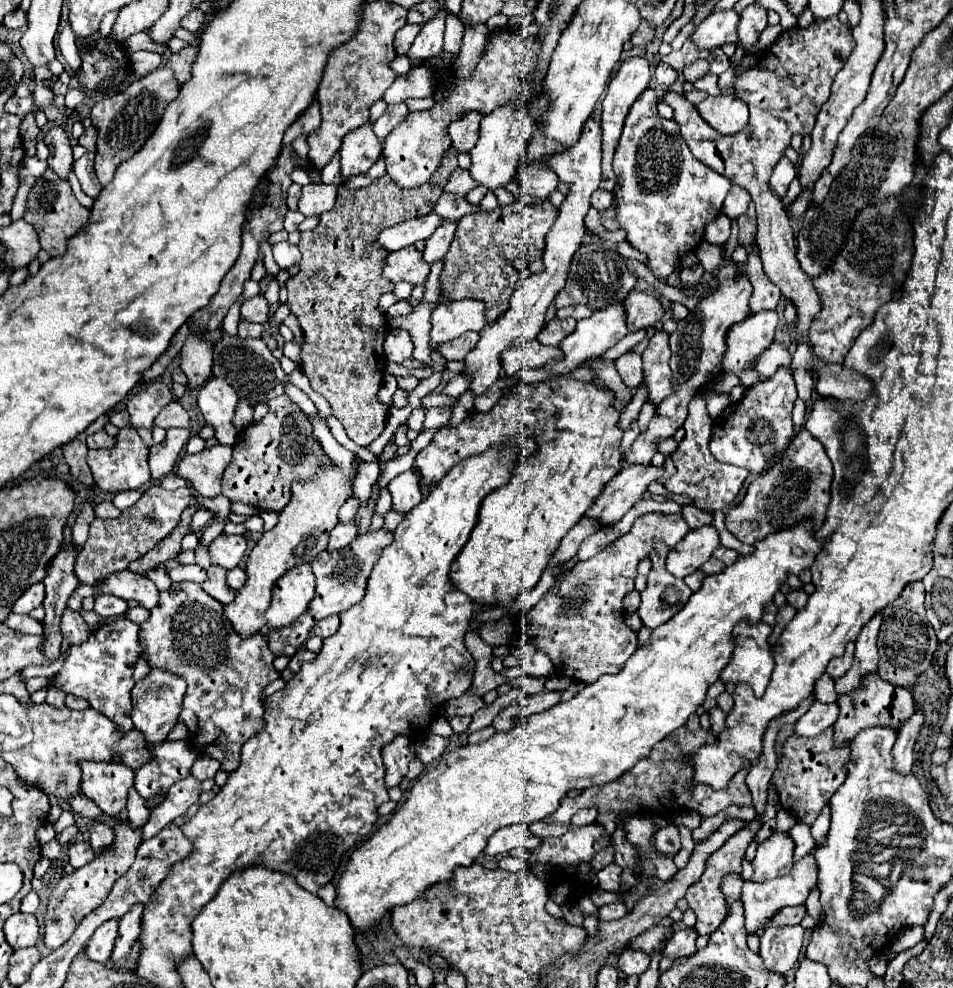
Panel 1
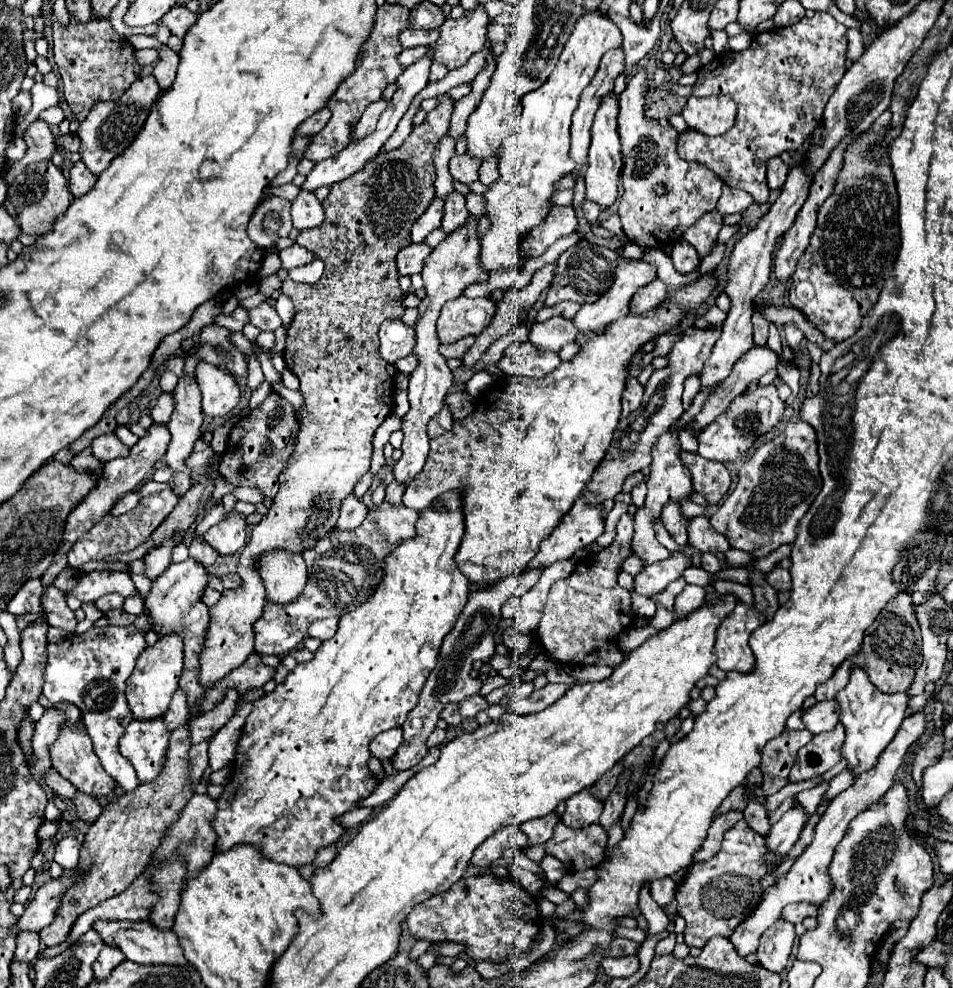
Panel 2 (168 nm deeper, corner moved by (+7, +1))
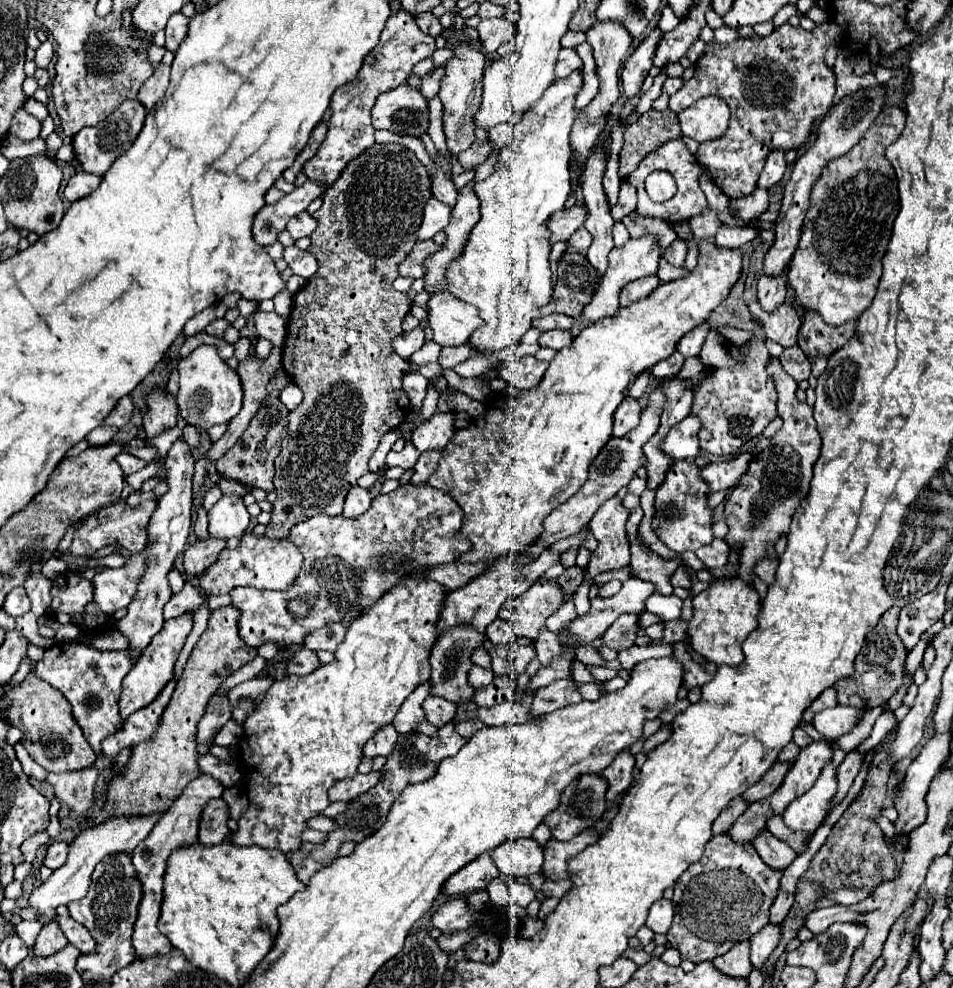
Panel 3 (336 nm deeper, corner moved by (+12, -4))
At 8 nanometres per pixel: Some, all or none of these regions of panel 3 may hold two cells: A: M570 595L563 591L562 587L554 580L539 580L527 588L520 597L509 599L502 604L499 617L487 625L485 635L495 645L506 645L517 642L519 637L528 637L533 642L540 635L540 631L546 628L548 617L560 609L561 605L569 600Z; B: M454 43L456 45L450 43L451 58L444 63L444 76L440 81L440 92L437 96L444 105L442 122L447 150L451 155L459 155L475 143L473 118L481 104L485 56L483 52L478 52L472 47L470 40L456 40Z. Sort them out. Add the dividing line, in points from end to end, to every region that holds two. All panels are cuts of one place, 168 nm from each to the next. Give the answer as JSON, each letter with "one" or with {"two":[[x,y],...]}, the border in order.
{"A":{"two":[[499,616],[509,623],[518,638]]},"B":"one"}

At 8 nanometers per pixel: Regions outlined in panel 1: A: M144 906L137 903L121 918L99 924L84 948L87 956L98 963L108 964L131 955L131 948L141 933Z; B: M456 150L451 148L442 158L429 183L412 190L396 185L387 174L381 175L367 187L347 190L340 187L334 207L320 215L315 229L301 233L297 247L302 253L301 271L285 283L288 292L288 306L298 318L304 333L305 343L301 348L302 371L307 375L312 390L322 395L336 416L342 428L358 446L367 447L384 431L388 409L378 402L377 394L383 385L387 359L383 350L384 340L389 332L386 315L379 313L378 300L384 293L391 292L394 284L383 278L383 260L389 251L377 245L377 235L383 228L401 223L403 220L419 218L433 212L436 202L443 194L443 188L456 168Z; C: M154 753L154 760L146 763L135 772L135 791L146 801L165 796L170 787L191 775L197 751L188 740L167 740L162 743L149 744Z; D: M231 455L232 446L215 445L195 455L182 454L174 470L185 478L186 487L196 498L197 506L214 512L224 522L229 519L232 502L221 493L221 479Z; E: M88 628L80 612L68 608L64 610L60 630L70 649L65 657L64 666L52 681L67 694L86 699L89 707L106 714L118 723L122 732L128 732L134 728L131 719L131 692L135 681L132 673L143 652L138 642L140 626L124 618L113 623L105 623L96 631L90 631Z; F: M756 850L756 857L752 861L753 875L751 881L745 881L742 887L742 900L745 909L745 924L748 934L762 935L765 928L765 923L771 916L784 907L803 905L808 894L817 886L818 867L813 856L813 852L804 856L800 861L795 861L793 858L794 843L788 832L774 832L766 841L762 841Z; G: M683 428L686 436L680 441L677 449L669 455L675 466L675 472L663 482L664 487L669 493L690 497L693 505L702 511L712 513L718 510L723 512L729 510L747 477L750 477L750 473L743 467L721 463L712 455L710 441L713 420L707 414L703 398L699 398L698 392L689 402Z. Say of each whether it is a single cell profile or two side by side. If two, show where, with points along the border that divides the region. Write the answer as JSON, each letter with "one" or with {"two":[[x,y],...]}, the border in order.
{"A":{"two":[[120,918],[117,935],[110,953],[111,960]]},"B":"one","C":"one","D":{"two":[[185,480],[187,478],[193,487],[206,497],[213,497],[220,492]]},"E":{"two":[[92,631],[84,642],[70,646]]},"F":{"two":[[795,861],[786,874],[760,882],[750,881]]},"G":"one"}

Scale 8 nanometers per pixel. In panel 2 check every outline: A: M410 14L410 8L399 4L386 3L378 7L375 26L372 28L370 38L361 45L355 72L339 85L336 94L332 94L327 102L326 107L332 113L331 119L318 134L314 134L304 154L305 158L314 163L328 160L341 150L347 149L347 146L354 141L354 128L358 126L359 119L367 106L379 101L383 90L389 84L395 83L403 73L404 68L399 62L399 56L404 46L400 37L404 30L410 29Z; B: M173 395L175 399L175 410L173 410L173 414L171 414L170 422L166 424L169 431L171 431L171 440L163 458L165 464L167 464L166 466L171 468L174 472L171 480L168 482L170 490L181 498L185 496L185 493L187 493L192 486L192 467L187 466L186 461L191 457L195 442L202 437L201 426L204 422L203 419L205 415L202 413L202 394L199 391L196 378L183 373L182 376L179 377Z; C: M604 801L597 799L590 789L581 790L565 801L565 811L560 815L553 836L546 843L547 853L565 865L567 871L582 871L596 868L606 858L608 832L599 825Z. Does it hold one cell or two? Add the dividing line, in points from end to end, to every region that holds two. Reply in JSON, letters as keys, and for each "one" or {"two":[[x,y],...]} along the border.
{"A":"one","B":"one","C":{"two":[[560,821],[571,827],[584,827],[597,821]]}}

